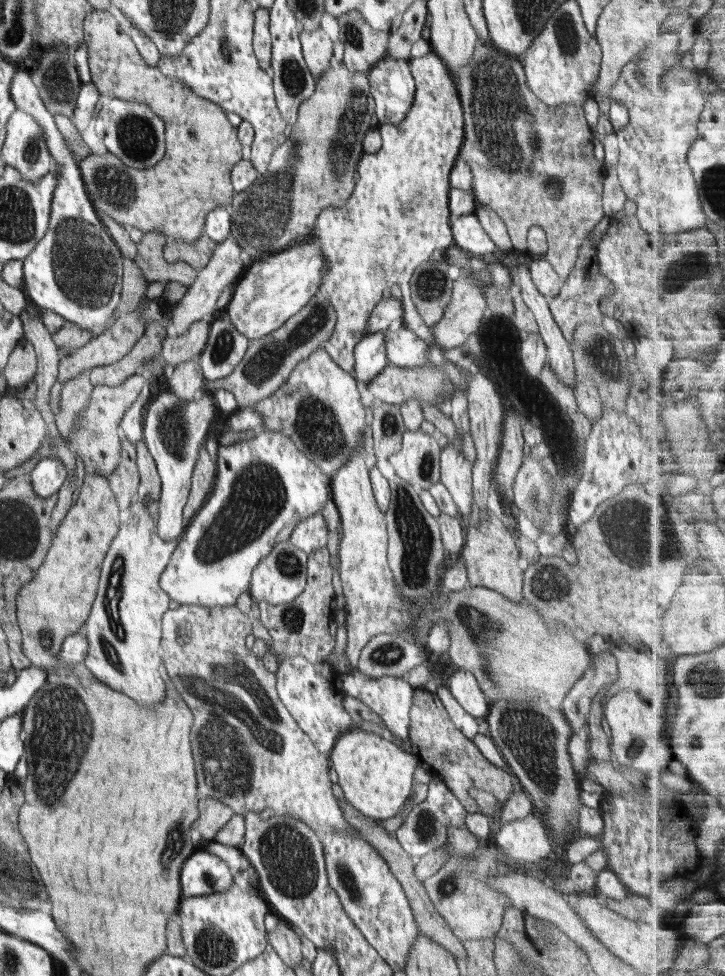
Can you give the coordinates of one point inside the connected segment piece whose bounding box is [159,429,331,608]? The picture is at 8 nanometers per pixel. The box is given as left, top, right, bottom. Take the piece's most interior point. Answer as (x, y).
(264, 486)

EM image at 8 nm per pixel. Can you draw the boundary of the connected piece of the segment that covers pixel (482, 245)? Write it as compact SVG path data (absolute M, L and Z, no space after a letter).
M475 213L451 218L451 231L454 244L469 252L472 256L491 256L497 249L495 242L484 230Z

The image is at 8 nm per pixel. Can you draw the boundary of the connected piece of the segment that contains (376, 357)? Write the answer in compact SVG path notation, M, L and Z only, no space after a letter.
M402 319L395 321L387 330L380 332L366 333L363 339L358 343L354 351L356 357L356 366L354 366L354 377L358 387L368 385L374 381L380 372L388 366L389 361L386 357L385 334L388 331L397 331L404 326Z

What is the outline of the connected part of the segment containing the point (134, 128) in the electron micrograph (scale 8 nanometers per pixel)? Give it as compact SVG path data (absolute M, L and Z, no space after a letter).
M110 100L96 116L95 131L108 152L118 156L131 169L153 167L166 152L164 121L145 102Z

